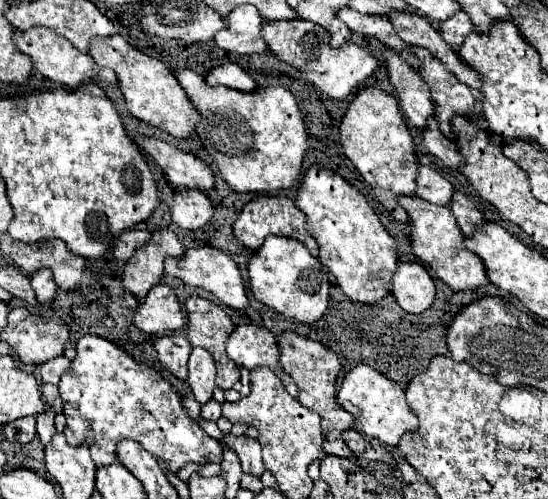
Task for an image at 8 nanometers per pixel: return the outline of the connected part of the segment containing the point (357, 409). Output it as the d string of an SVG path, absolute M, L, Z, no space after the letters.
M359 363L345 373L341 389L337 391L337 403L357 417L361 433L365 433L369 439L377 439L381 445L397 445L405 431L415 431L417 427L415 413L405 401L405 391L401 385L365 363Z

